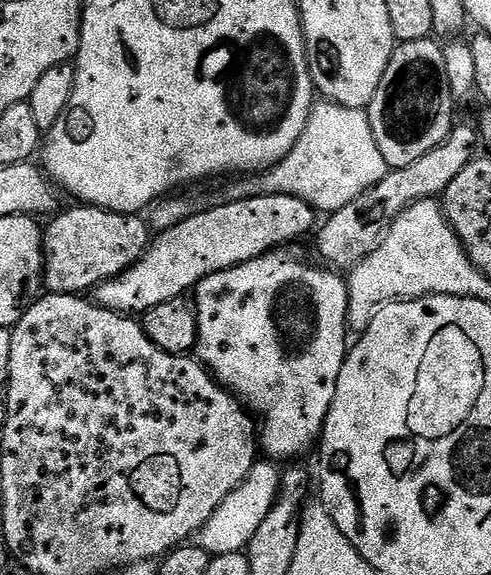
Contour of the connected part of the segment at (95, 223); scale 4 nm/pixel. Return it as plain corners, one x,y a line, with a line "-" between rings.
71,205
71,207
66,211
66,209
60,210
58,214
50,220
51,224
46,224
45,230
43,232
43,287
46,288
50,294
53,295
77,295
82,296
84,293
94,292
96,287
99,287
105,281
109,281
113,277
117,277
121,273
125,273
125,269
129,269
136,263
140,257
146,253
148,247
151,246
151,241
153,238
153,232
149,226
148,220
146,218
140,217
138,214
134,215
122,215
116,211
106,211
100,207
92,207
90,205

